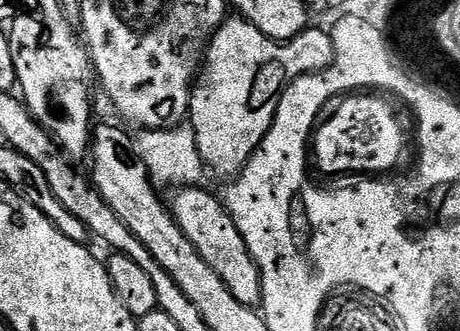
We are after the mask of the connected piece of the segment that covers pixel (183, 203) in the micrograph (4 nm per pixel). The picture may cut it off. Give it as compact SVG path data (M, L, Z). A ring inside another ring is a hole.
M191 184L186 188L174 191L175 199L170 199L169 209L175 215L175 222L185 232L187 239L197 248L201 260L221 276L225 288L241 300L241 304L254 306L263 305L263 277L237 228L237 224L231 219L227 207L223 205L218 197L215 198L207 190L199 190L198 185Z

